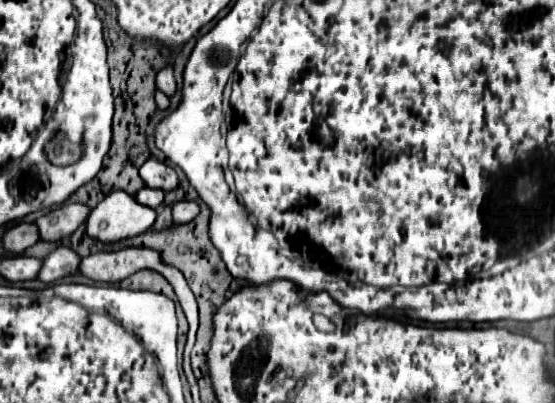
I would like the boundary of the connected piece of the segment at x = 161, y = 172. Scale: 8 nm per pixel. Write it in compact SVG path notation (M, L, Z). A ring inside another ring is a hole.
M149 158L139 168L139 174L149 188L161 188L161 190L167 192L167 190L175 190L177 184L179 184L175 170L171 166L167 166L165 162L159 162L155 158Z

